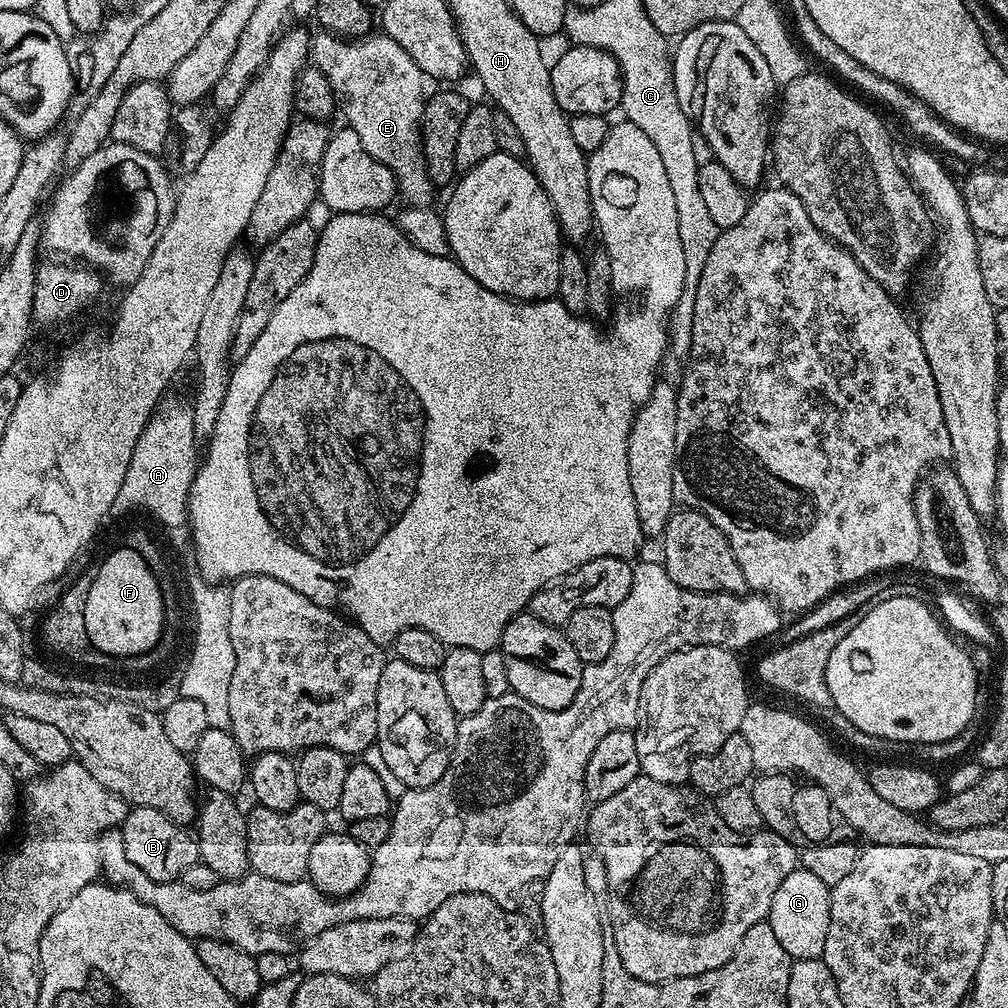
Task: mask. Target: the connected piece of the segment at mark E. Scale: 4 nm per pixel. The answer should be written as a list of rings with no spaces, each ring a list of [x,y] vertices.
[[[323,30],[317,33],[317,36],[313,35],[310,40],[310,60],[330,82],[332,92],[336,95],[339,111],[341,113],[344,111],[344,116],[348,119],[345,120],[347,127],[353,128],[358,134],[366,154],[370,154],[392,171],[399,195],[405,196],[409,205],[431,205],[434,185],[432,179],[428,177],[422,143],[426,77],[418,66],[418,62],[414,62],[414,58],[410,58],[410,54],[406,54],[406,50],[402,50],[402,46],[394,42],[394,38],[383,34],[369,34],[348,39]]]

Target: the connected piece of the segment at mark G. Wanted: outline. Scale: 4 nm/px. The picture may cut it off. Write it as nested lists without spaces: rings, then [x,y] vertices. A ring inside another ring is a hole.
[[[797,866],[793,872],[786,874],[782,886],[778,886],[778,891],[774,893],[767,922],[778,937],[778,942],[782,942],[782,950],[786,950],[793,961],[821,959],[830,926],[829,884],[810,874],[810,870]]]

